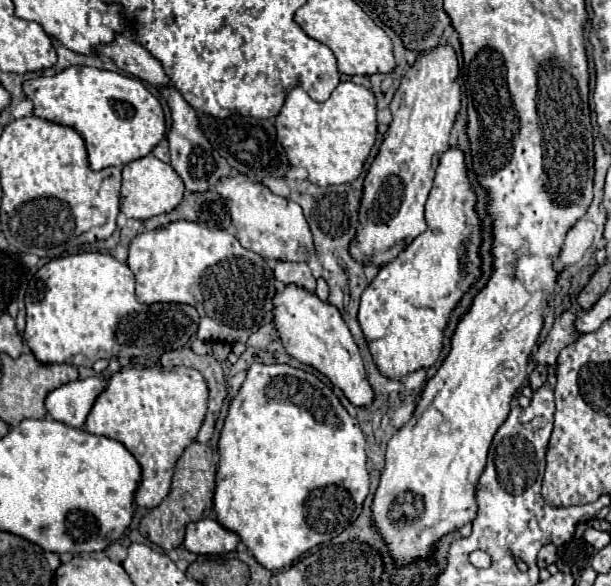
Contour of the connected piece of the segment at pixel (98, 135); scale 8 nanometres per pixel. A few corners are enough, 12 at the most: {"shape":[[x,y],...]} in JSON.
{"shape":[[89,66],[25,80],[33,114],[81,134],[91,170],[165,138],[137,78]]}

